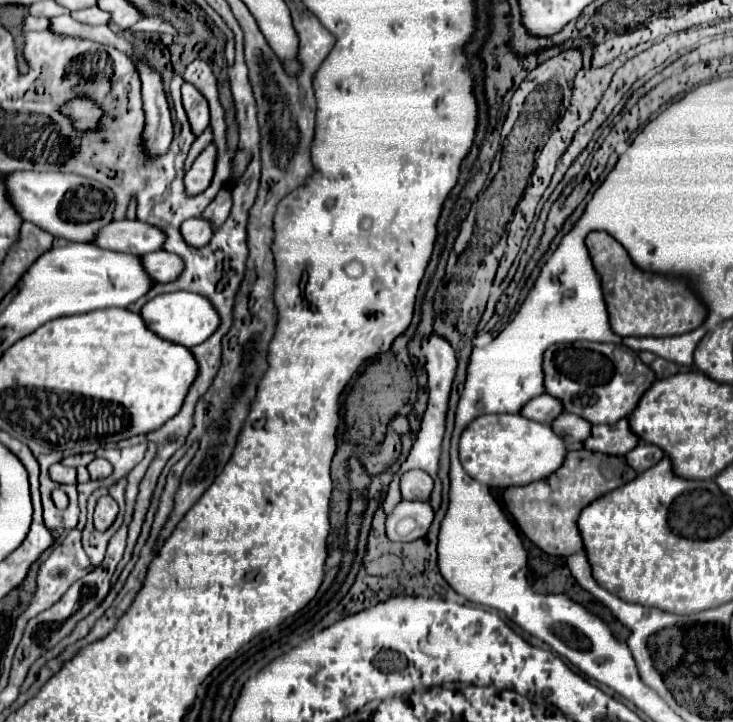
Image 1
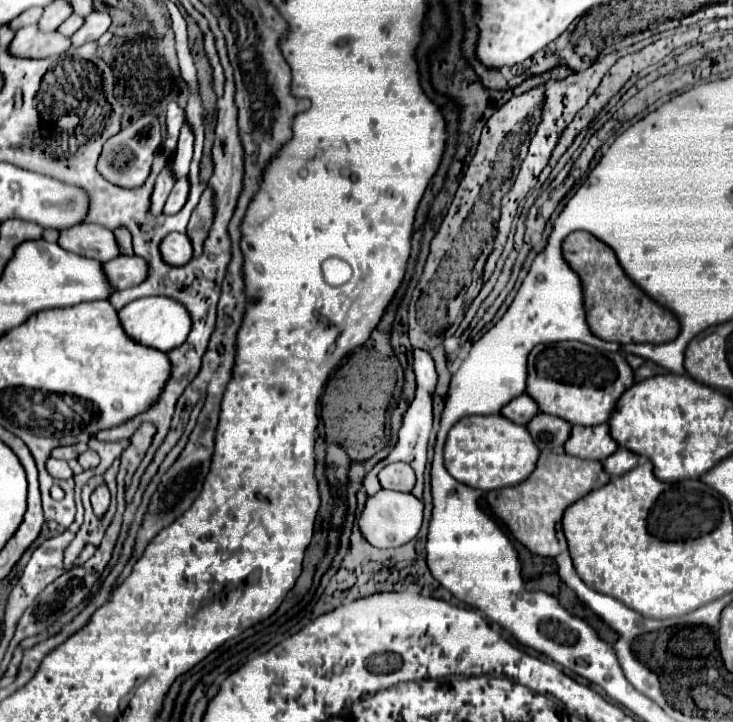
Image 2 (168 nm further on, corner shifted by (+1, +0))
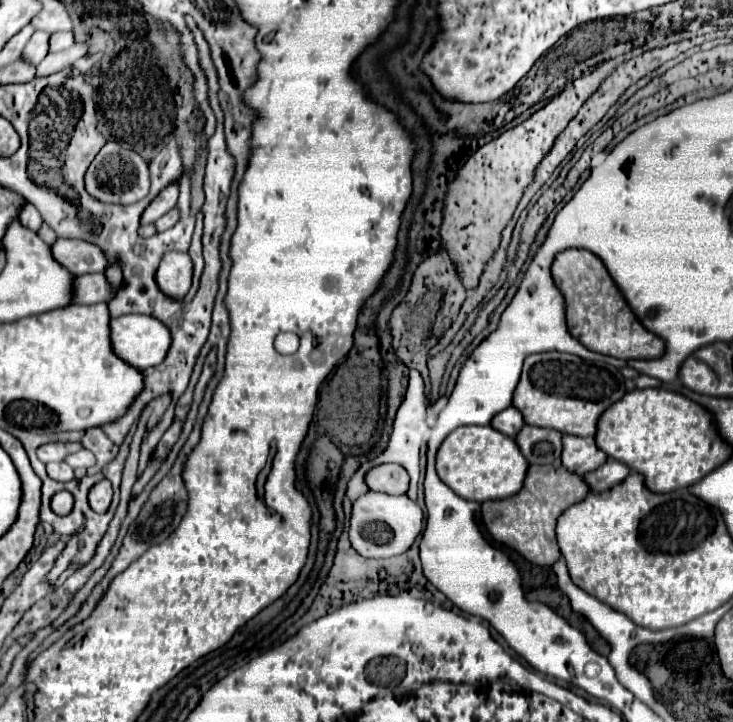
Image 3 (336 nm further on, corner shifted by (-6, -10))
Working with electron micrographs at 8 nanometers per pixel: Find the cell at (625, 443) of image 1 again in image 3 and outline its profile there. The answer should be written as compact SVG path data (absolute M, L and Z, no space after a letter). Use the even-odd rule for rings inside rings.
M564 436L562 464L574 474L588 474L606 462L606 454L598 448L594 438L570 438Z

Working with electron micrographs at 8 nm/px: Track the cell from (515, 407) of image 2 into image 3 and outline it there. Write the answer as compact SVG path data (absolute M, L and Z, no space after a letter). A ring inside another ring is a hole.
M514 406L502 410L502 412L496 414L494 420L492 420L492 426L494 426L496 430L500 430L502 434L508 434L508 436L512 436L512 438L516 438L518 430L522 430L524 424L526 424L526 422L522 420L520 410L516 410Z

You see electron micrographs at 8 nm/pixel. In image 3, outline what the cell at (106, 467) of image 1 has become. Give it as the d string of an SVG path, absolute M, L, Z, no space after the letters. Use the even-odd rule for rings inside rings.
M80 450L76 454L70 454L66 458L66 462L72 466L72 468L90 468L96 464L96 458L94 454L90 454L90 450Z

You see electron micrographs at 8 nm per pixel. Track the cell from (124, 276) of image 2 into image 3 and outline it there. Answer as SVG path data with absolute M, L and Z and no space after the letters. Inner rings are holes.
M104 274L78 276L74 288L74 304L108 304L114 298L114 294L118 294L118 286L112 286Z

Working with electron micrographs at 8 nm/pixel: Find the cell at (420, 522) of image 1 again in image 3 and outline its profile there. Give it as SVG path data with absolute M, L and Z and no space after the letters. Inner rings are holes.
M368 492L354 502L350 520L350 542L364 558L392 558L404 554L422 534L424 512L408 496Z

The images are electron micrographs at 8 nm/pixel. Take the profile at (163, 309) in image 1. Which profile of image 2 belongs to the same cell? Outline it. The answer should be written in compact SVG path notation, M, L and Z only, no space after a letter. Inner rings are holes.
M163 296L133 300L131 304L119 310L119 320L125 328L125 334L131 340L161 352L169 352L171 348L177 348L179 344L183 344L183 340L187 338L187 332L191 330L191 318L187 316L187 312L183 312L183 304L175 304L173 300L165 300Z

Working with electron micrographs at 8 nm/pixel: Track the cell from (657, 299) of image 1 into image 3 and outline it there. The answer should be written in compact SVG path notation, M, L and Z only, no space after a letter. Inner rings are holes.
M568 248L556 256L552 264L552 276L566 298L566 318L570 334L578 338L586 348L624 360L650 360L660 358L666 352L664 340L642 326L642 322L636 318L630 304L622 296L620 288L608 274L604 262L596 254L584 248Z

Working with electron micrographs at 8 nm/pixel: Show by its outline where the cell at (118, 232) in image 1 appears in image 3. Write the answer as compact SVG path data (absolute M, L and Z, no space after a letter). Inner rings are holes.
M58 238L52 246L52 254L62 266L78 276L90 272L106 272L100 268L108 268L108 258L106 254L102 254L102 248L86 240Z

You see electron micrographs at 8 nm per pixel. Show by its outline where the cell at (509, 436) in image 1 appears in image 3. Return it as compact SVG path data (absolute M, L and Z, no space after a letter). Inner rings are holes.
M460 426L440 446L436 470L444 484L466 500L486 502L518 494L528 470L526 458L518 450L514 438L494 430L492 426Z

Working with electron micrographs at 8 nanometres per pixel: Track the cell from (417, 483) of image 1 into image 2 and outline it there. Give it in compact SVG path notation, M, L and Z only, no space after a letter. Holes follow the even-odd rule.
M393 462L393 464L387 464L379 474L379 484L383 488L389 488L389 490L397 490L397 492L411 492L411 488L415 486L415 474L411 470L409 464L403 464L403 462Z

